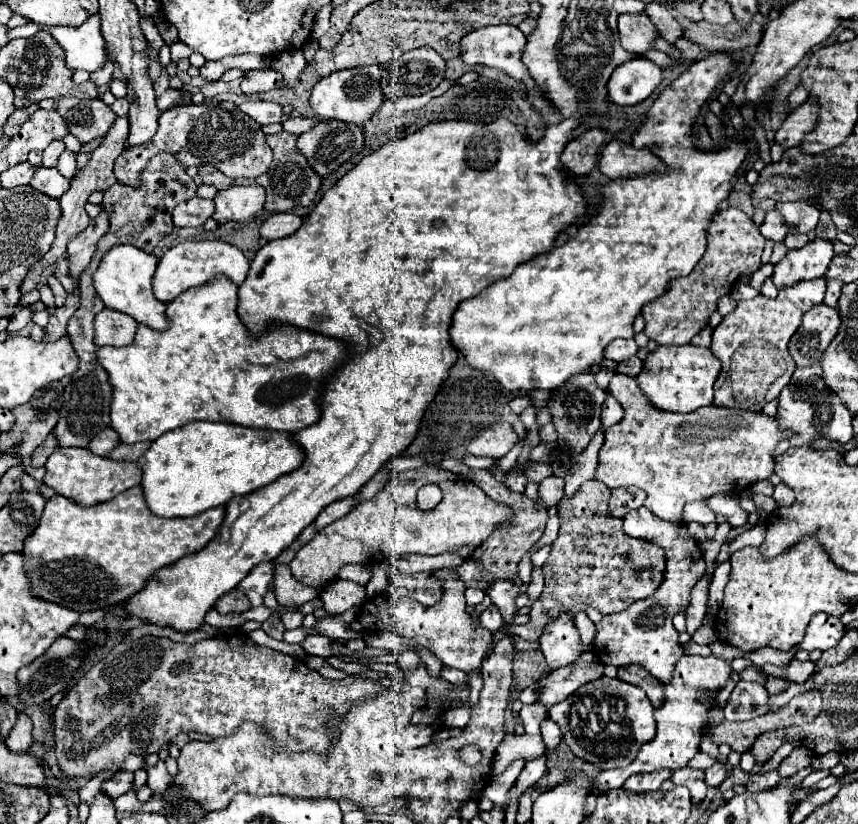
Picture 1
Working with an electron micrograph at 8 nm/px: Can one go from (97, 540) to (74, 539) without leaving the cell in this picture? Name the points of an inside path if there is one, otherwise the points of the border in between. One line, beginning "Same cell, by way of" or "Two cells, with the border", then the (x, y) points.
Same cell, by way of (85, 535)

